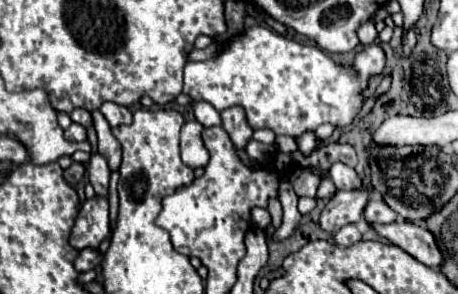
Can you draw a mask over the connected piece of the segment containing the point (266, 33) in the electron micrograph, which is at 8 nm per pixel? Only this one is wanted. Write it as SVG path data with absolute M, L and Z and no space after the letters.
M252 25L232 37L222 53L208 61L190 61L184 67L184 93L194 101L208 101L218 111L242 105L252 129L268 127L276 135L298 137L322 123L350 125L362 107L362 89L372 75L384 69L384 51L372 43L354 59L354 69L336 65L322 49L300 45L266 25Z

